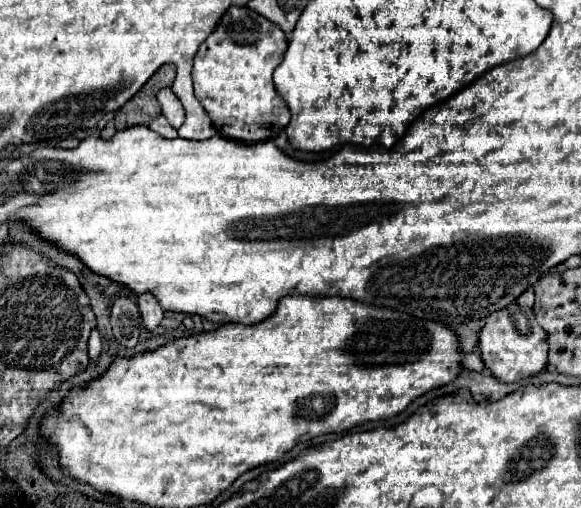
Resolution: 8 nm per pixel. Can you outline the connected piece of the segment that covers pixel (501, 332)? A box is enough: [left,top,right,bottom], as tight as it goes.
[479,302,549,382]

